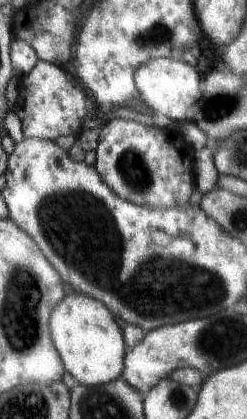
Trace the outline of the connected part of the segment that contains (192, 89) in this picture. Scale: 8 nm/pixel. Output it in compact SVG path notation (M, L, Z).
M153 58L145 62L136 72L136 85L139 98L146 103L146 106L150 106L156 113L165 114L176 124L192 120L192 108L202 96L198 72L183 61L170 58Z

